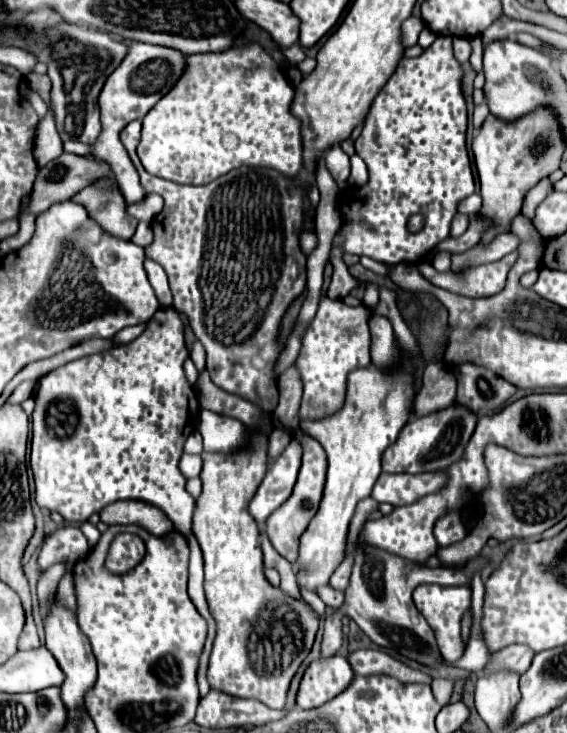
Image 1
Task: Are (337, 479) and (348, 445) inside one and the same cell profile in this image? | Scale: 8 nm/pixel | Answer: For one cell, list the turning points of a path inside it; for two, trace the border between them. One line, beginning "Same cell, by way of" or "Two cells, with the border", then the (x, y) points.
Same cell, by way of (341, 462)

